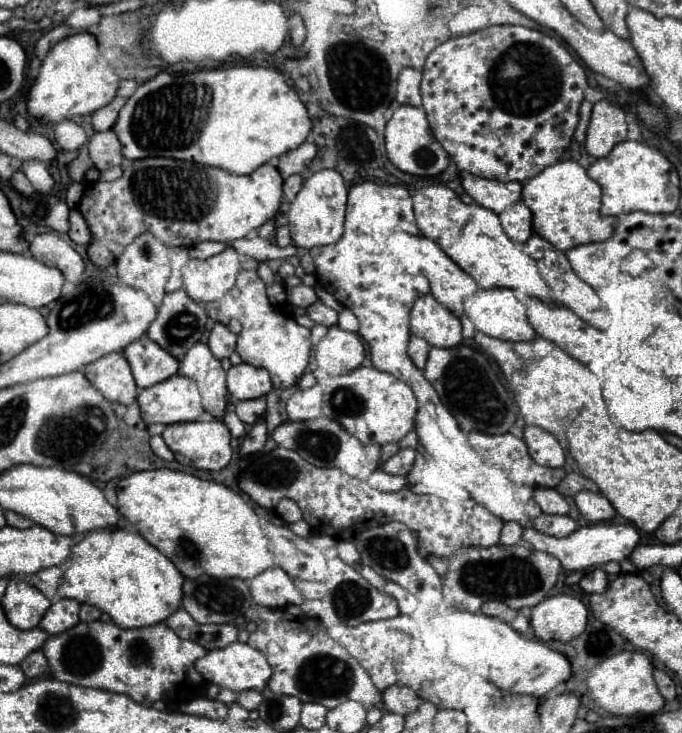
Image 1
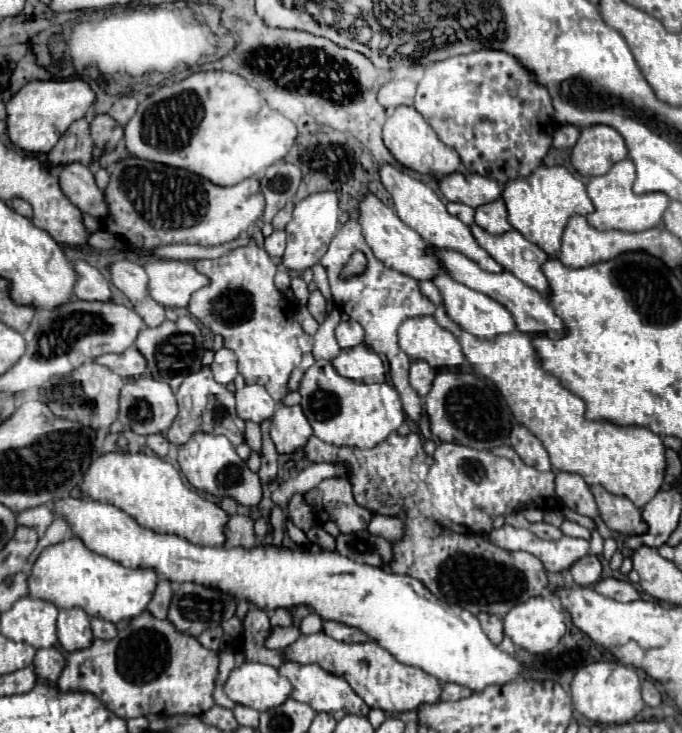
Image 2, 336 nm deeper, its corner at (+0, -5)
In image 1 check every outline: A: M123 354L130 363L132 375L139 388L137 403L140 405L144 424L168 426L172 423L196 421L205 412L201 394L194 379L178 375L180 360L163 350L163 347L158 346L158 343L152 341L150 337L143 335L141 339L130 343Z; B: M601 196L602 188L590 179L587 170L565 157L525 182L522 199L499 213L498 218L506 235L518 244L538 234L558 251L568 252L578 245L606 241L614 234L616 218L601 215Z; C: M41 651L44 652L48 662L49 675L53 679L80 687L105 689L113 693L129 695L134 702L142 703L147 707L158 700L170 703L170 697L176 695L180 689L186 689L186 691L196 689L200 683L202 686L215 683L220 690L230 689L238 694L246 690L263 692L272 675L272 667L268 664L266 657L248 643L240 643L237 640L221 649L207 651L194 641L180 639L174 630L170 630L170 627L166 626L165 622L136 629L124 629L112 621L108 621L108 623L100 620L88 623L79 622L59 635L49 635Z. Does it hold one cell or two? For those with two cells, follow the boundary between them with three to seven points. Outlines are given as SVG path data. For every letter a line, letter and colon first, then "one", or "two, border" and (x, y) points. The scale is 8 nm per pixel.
A: two, border (177, 375), (174, 374), (139, 390)
B: two, border (520, 200), (531, 212), (532, 226), (535, 233)
C: two, border (207, 651), (204, 656), (201, 656), (193, 664), (194, 670), (206, 683)

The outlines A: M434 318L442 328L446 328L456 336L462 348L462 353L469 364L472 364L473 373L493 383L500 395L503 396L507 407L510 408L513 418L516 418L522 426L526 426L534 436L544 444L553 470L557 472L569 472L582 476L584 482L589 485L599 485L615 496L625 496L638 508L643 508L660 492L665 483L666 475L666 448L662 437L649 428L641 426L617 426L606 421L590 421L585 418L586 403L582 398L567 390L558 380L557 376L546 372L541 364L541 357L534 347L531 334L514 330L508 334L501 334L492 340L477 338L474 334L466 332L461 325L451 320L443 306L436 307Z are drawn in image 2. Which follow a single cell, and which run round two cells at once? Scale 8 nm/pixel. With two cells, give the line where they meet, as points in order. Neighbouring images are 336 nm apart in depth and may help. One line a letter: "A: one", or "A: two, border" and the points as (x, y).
A: one

